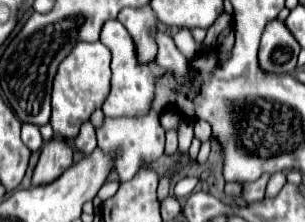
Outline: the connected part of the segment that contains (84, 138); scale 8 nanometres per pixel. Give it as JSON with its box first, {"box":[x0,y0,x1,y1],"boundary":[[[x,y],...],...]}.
{"box":[75,122,97,154],"boundary":[[[91,122],[81,124],[81,130],[75,138],[75,148],[83,154],[91,154],[97,148],[97,138],[95,138],[95,128],[91,126]]]}

